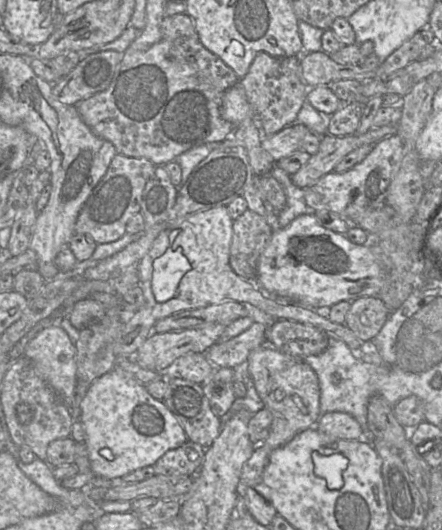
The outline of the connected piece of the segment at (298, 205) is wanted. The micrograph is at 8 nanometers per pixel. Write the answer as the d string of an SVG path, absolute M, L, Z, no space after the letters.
M275 164L270 175L282 185L287 198L285 208L277 215L280 228L287 227L298 216L312 212L305 203L304 189L295 186L283 169Z

